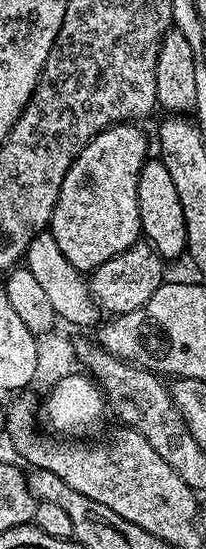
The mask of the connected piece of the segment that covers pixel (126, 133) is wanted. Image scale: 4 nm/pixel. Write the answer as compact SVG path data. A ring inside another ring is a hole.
M132 122L118 123L116 127L101 131L73 158L72 165L67 168L67 177L63 177L63 189L59 189L59 201L53 210L48 230L55 237L55 245L59 245L59 253L63 253L63 257L67 257L67 261L71 261L79 272L91 273L142 238L137 200L139 173L150 152L144 133L137 127L140 126Z

